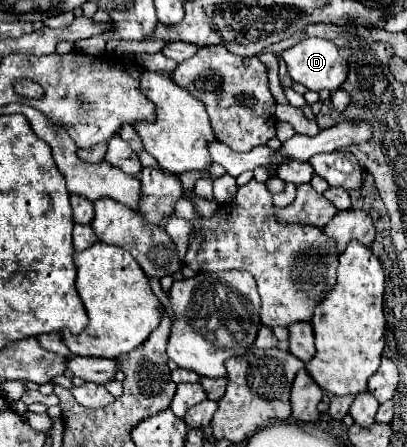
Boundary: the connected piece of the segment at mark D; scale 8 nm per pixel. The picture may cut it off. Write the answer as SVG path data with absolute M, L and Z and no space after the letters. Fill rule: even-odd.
M305 38L299 44L287 48L283 52L283 60L287 64L287 72L293 78L293 82L303 84L307 90L313 92L335 92L347 78L347 60L339 56L339 48L323 38Z

